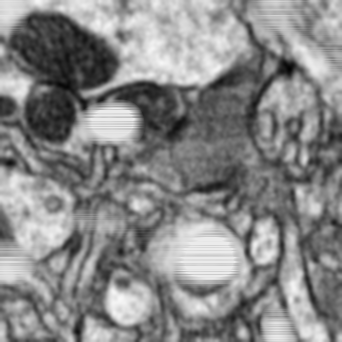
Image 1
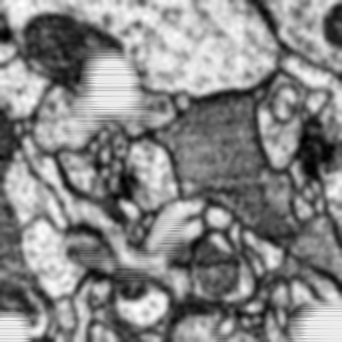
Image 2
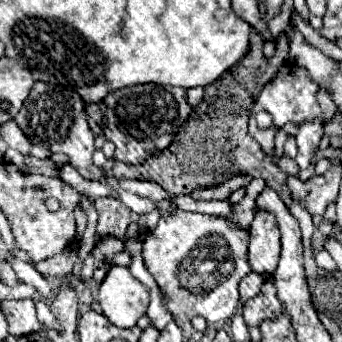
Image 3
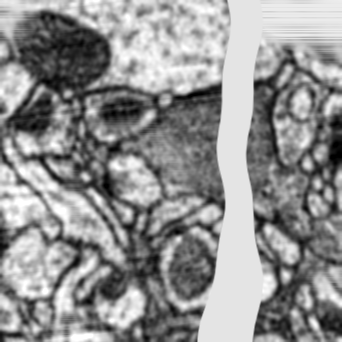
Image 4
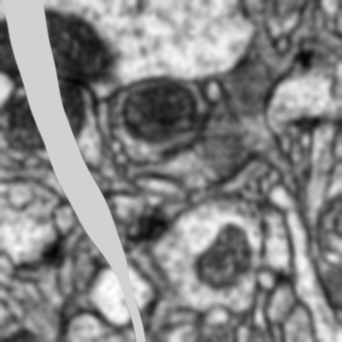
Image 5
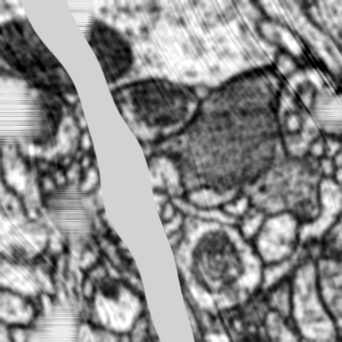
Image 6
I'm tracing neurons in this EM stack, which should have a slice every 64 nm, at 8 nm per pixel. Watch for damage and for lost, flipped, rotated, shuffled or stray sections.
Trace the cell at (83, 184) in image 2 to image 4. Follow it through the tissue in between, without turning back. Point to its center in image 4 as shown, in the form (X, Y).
(63, 169)

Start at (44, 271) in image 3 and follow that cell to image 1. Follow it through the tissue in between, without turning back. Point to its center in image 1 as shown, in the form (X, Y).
(59, 262)

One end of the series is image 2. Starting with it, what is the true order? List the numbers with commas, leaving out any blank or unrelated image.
2, 4, 6, 1, 3, 5

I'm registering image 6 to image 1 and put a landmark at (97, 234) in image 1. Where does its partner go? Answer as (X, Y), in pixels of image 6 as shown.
(73, 242)

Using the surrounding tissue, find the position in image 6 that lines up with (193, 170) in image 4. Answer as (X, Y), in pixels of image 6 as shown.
(221, 164)

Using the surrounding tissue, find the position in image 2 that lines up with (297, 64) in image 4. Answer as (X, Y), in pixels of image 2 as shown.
(281, 65)

